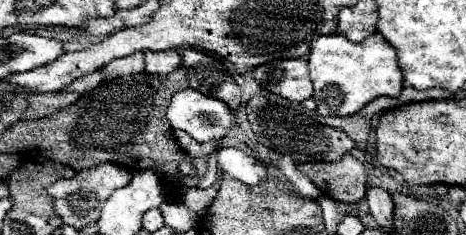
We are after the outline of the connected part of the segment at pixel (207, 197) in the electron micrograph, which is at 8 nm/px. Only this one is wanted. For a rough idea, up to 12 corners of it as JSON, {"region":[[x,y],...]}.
{"region":[[218,183],[210,189],[184,189],[182,199],[196,213],[210,207]]}

